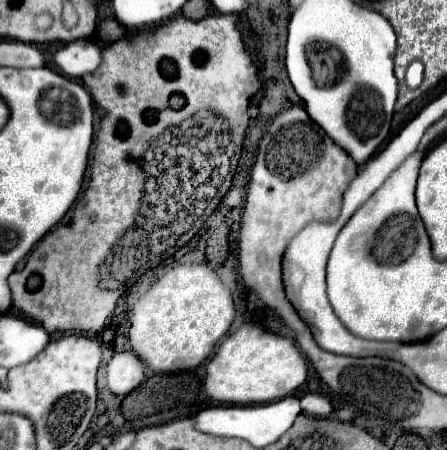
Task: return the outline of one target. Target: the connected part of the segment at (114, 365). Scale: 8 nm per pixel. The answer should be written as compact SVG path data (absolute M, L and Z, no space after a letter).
M119 352L107 364L107 386L117 396L127 396L145 380L145 364L133 352Z

